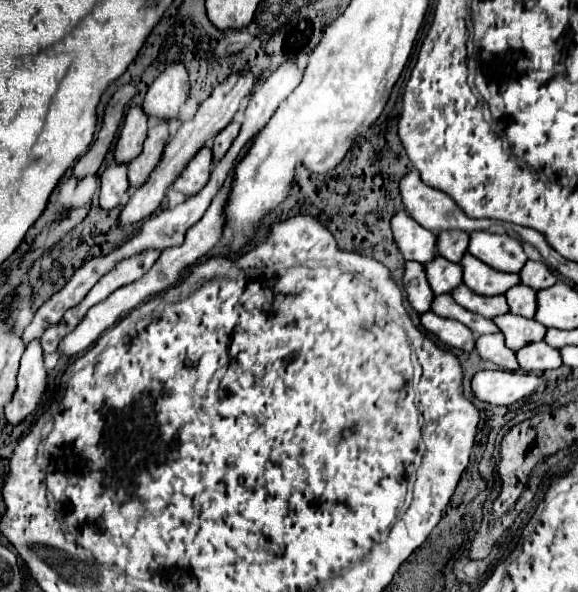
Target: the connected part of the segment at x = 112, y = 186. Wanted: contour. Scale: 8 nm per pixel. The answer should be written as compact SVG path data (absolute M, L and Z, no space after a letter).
M111 164L103 174L101 174L101 194L99 194L99 204L103 210L113 210L121 206L121 200L129 188L127 180L127 166Z

